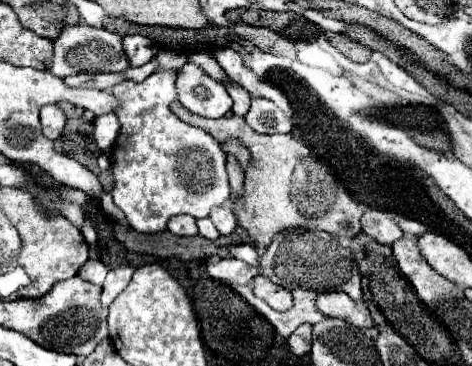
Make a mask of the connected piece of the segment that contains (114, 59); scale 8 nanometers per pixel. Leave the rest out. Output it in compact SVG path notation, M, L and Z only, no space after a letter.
M66 25L58 37L54 39L54 59L52 73L56 77L76 75L76 73L108 73L108 71L124 71L128 67L128 59L120 45L120 35L106 31L102 27L90 25Z

